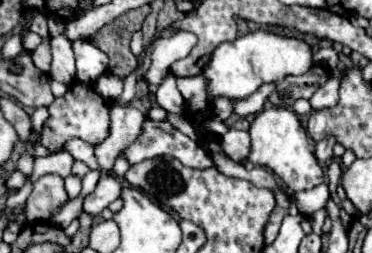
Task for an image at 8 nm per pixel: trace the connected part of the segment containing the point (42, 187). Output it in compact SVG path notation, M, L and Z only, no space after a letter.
M46 174L34 182L32 194L26 202L26 222L50 222L54 212L68 200L64 190L64 178Z

